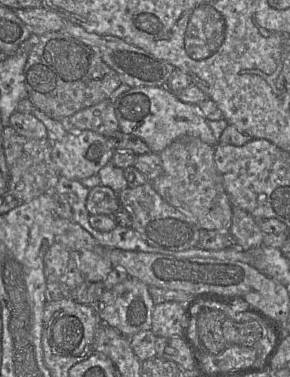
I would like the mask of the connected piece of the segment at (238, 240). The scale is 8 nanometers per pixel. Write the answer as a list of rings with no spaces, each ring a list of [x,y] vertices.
[[[232,207],[230,235],[235,245],[247,251],[261,247],[265,234],[248,212],[238,207]]]

